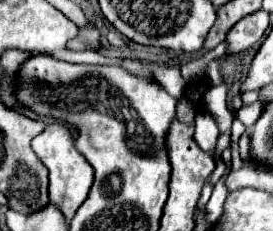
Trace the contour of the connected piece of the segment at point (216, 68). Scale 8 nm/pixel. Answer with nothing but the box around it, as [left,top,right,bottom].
[205,60,223,86]

